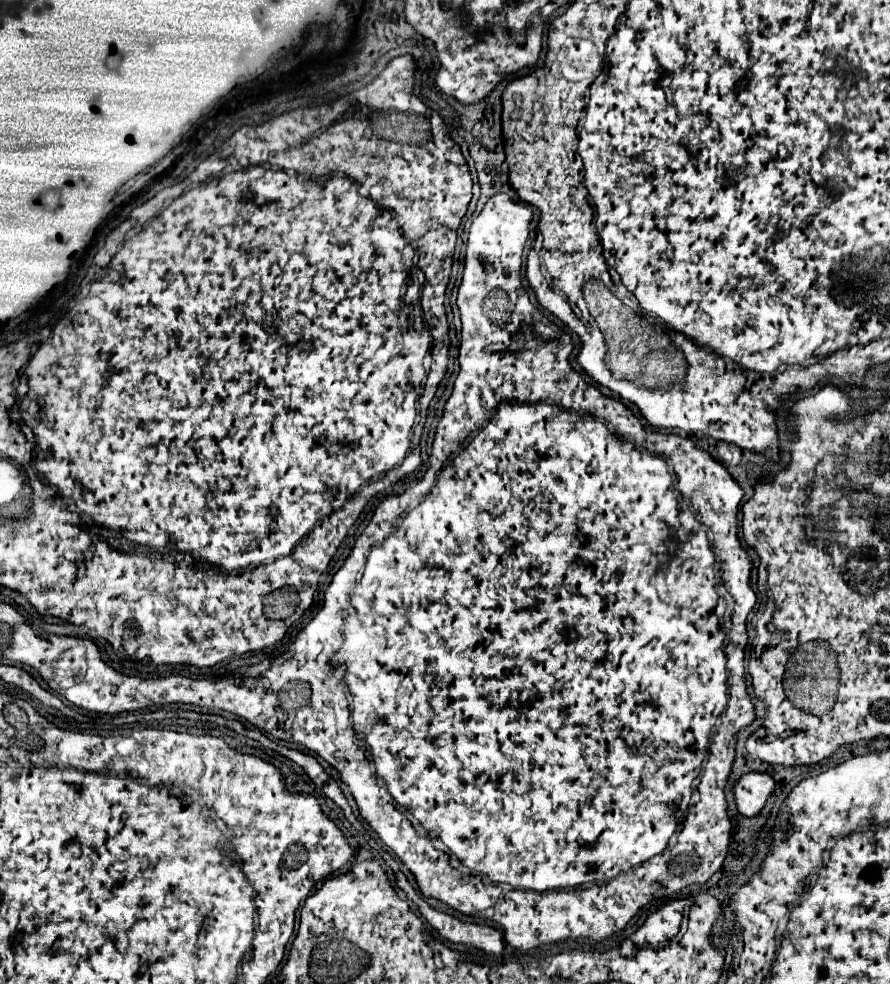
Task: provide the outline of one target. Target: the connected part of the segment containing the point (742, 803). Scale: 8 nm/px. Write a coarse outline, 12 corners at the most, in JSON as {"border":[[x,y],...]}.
{"border":[[747,772],[733,786],[737,810],[757,816],[775,782]]}

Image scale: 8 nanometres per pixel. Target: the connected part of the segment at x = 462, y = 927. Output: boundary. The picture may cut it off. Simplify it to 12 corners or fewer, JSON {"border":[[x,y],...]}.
{"border":[[405,878],[399,888],[423,918],[451,942],[487,954],[503,952],[497,928],[463,922],[435,910]]}

